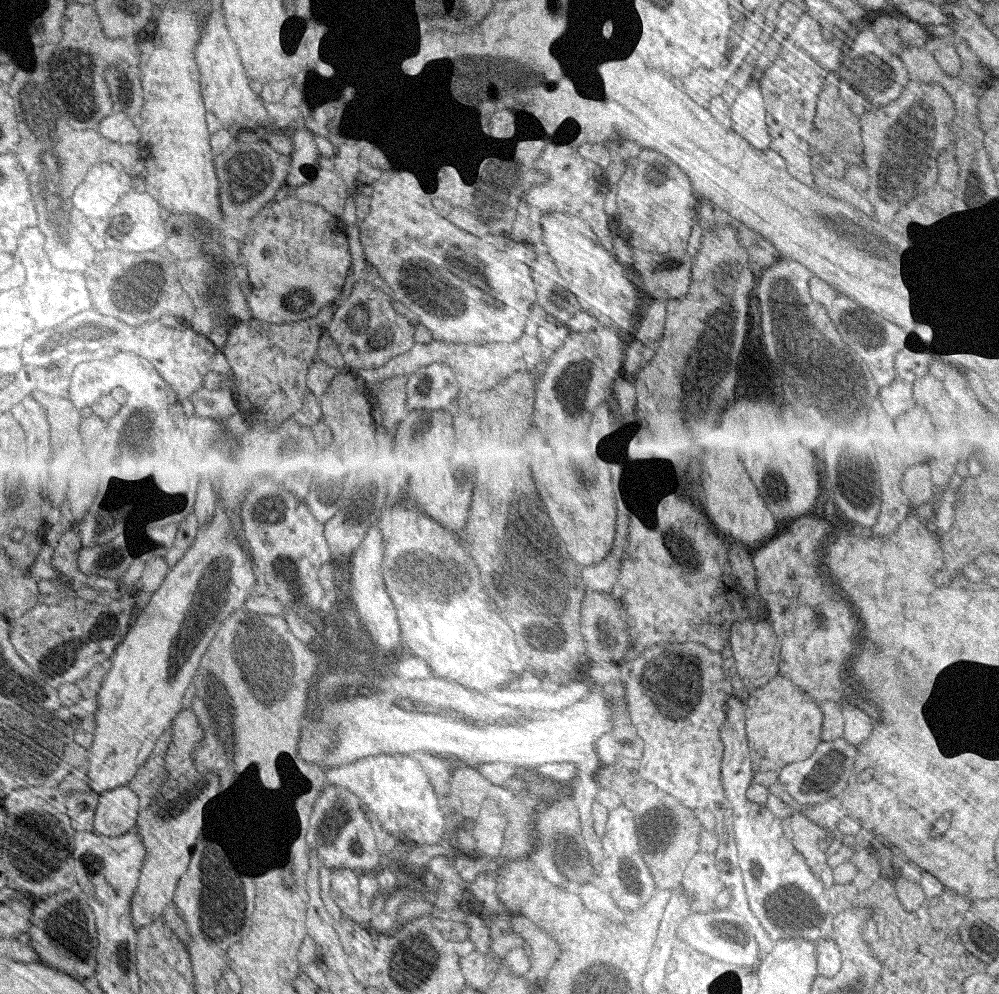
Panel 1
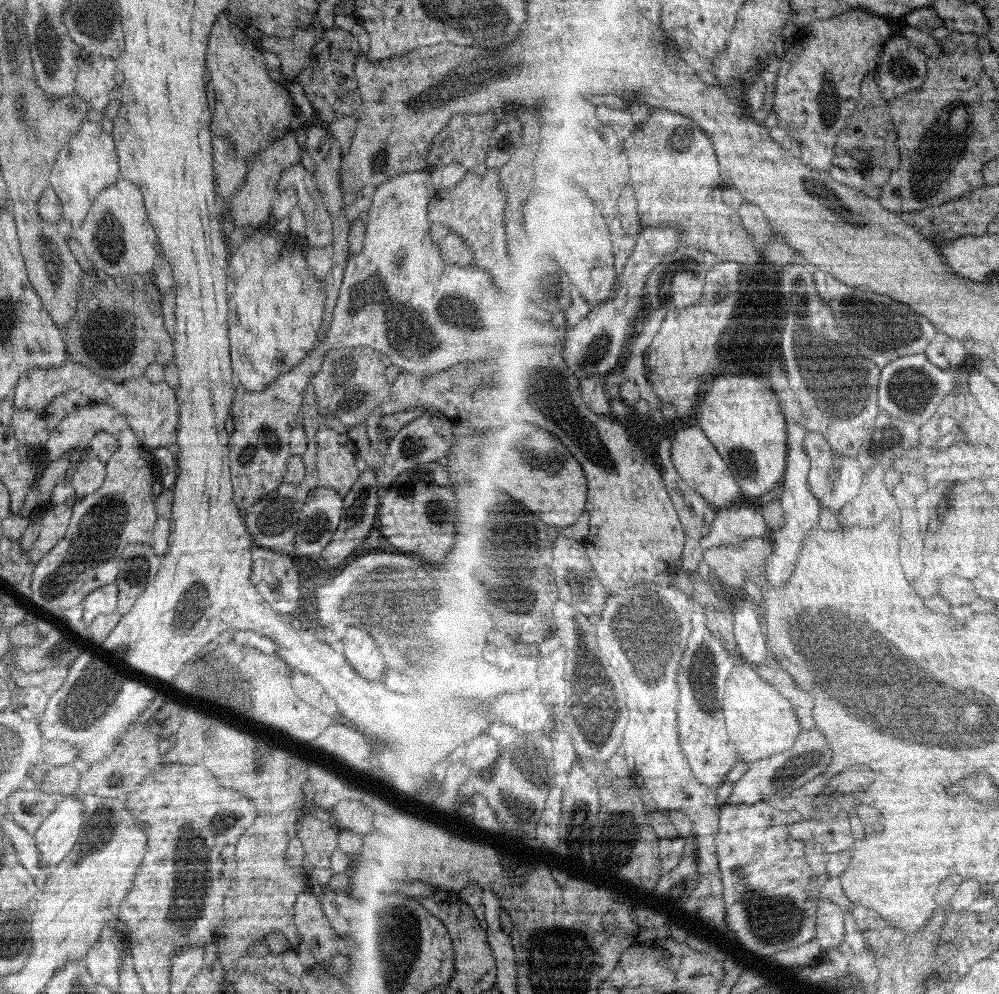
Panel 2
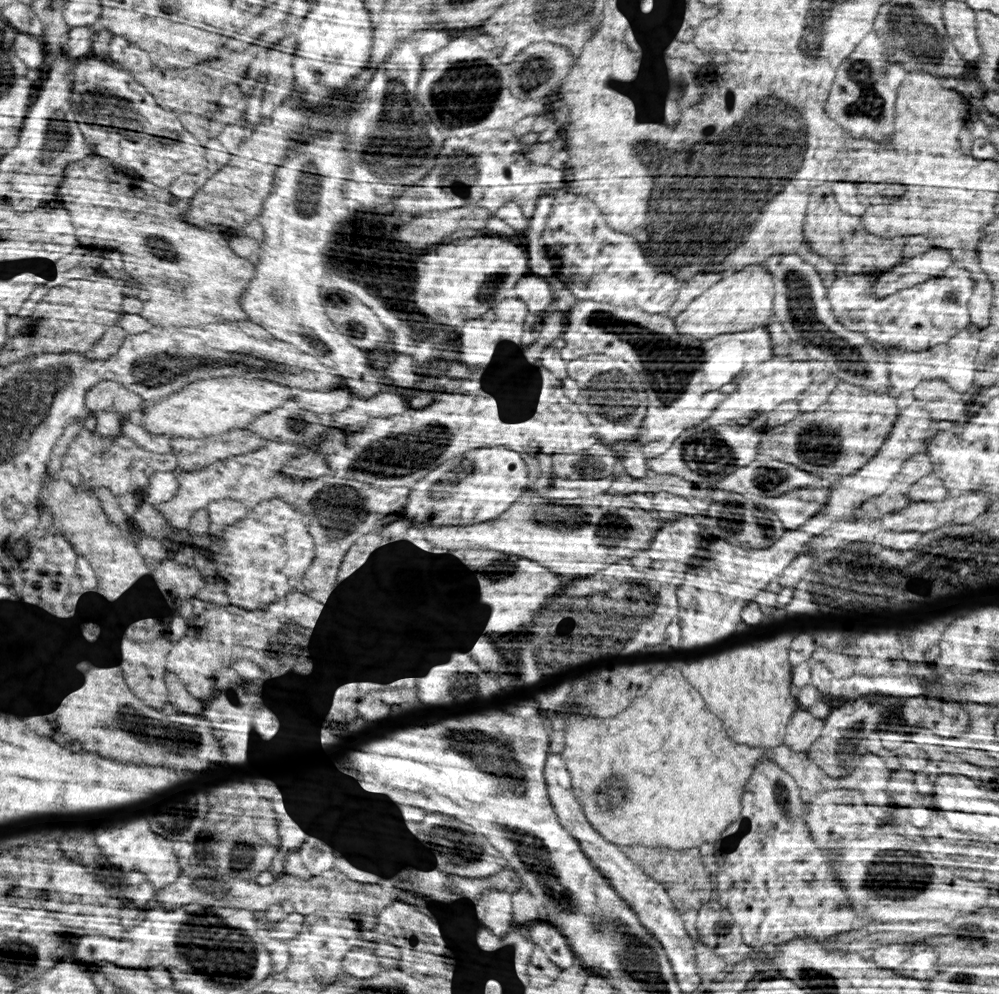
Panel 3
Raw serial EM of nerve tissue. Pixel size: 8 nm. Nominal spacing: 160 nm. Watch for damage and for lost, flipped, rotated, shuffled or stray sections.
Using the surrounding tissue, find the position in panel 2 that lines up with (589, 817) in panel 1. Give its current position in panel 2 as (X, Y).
(553, 817)

